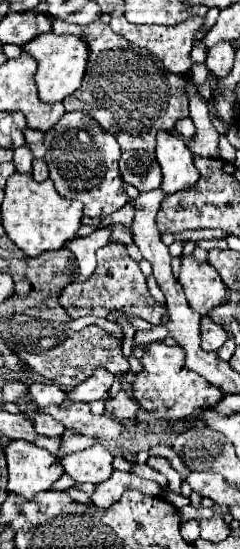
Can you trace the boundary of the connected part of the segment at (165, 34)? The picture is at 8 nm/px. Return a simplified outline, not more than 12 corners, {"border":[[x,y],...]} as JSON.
{"border":[[126,16],[110,28],[164,62],[186,74],[194,36],[204,18],[178,26],[140,26]]}

